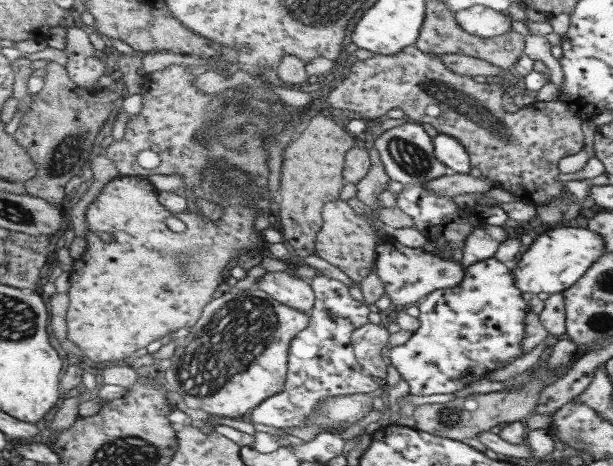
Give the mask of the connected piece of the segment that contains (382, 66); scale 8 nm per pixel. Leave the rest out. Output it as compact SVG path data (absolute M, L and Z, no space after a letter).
M412 45L401 50L399 54L374 54L370 59L354 62L347 76L337 82L329 92L327 103L334 112L358 112L366 119L376 120L383 119L390 110L400 108L413 121L427 122L434 126L437 132L454 136L464 147L471 166L478 168L481 176L488 177L495 186L510 192L518 201L536 206L560 200L560 184L566 178L561 177L558 171L558 160L582 150L581 121L565 104L551 98L539 98L513 113L503 111L502 106L508 94L509 89L502 82L472 81L471 77L448 70L437 56L425 54L418 46Z

